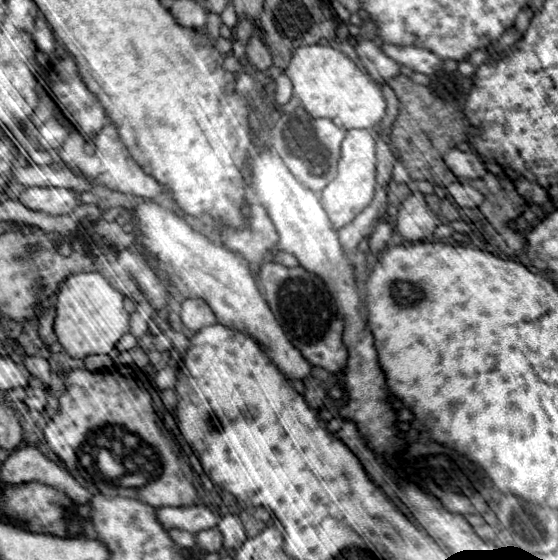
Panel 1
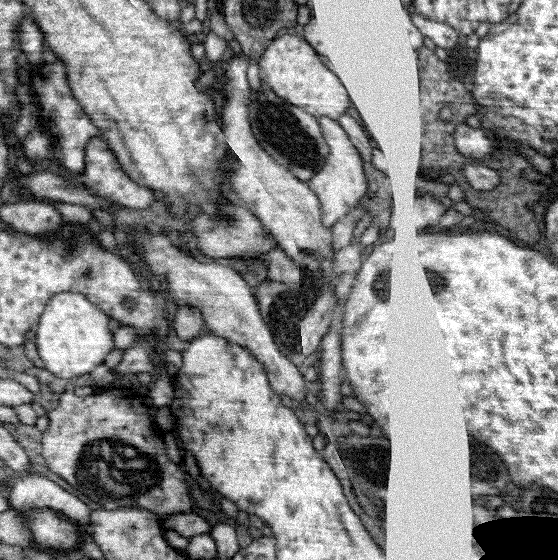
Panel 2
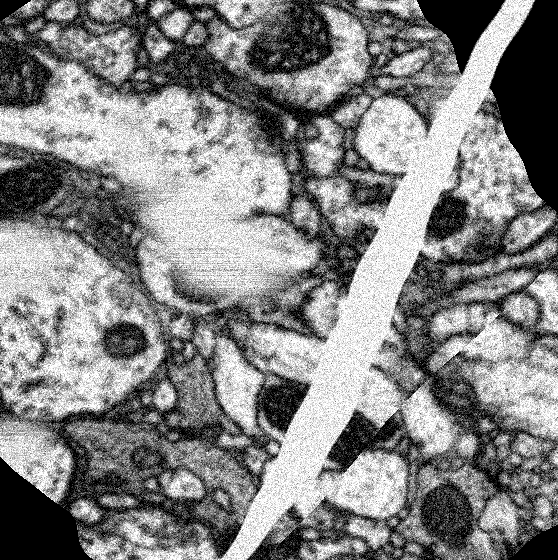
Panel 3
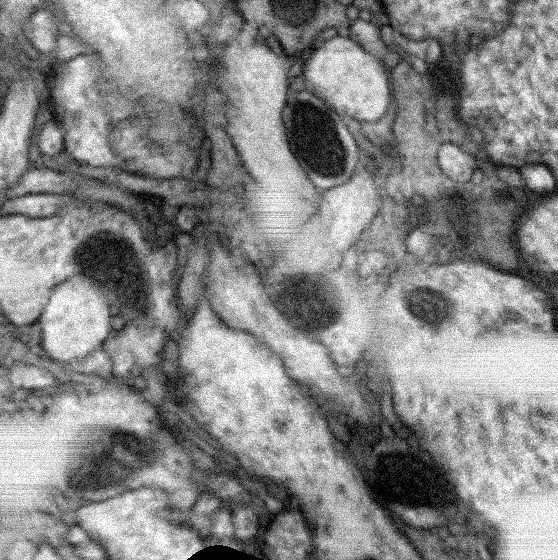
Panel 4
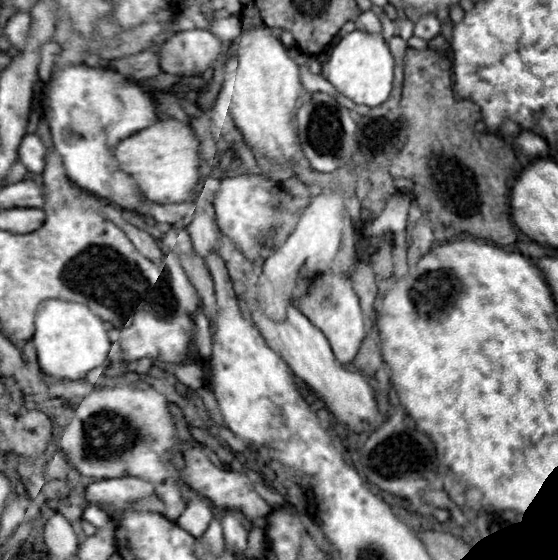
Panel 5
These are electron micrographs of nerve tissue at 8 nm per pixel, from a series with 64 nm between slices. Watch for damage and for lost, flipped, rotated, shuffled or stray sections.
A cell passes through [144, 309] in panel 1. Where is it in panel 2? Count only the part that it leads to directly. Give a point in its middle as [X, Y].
[123, 339]

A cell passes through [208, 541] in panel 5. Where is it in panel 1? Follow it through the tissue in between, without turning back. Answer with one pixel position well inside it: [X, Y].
[210, 541]

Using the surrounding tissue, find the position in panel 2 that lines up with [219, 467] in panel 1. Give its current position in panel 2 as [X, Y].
[214, 474]

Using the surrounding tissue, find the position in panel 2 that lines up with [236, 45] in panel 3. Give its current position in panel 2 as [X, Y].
[162, 496]

